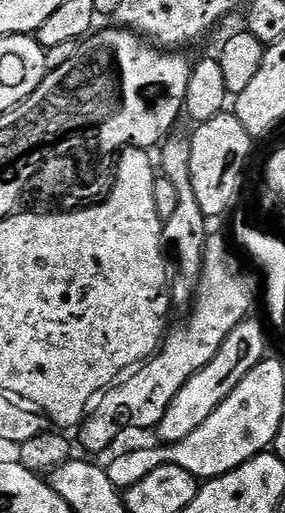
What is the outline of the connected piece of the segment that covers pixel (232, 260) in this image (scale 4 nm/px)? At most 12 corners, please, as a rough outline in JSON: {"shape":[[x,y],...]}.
{"shape":[[229,237],[204,241],[192,317],[109,387],[78,444],[155,429],[249,319],[258,288]]}

